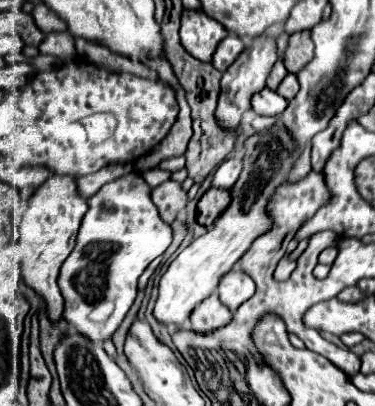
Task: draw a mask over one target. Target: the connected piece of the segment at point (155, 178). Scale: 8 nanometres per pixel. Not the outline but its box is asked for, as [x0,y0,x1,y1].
[142,168,170,188]

